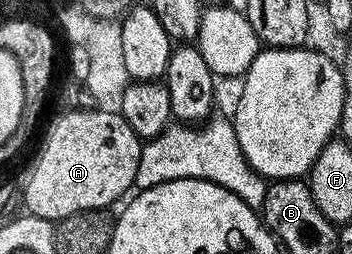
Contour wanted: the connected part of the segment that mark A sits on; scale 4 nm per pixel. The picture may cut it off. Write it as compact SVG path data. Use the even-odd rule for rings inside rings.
M70 110L65 112L46 130L46 143L34 162L30 179L24 182L24 206L27 211L41 218L61 220L85 210L100 210L113 207L121 194L129 195L136 180L136 168L140 164L143 139L128 128L119 113L93 110Z

